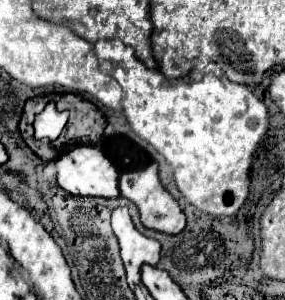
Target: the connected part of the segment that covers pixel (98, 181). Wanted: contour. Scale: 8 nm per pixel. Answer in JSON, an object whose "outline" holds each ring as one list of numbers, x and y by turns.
{"outline":[[79,145,75,149,69,149,65,155,53,161,57,165,57,181,69,195,79,197,103,197,103,199,117,199,119,193,119,173,115,165,109,161,109,157,97,149]]}

